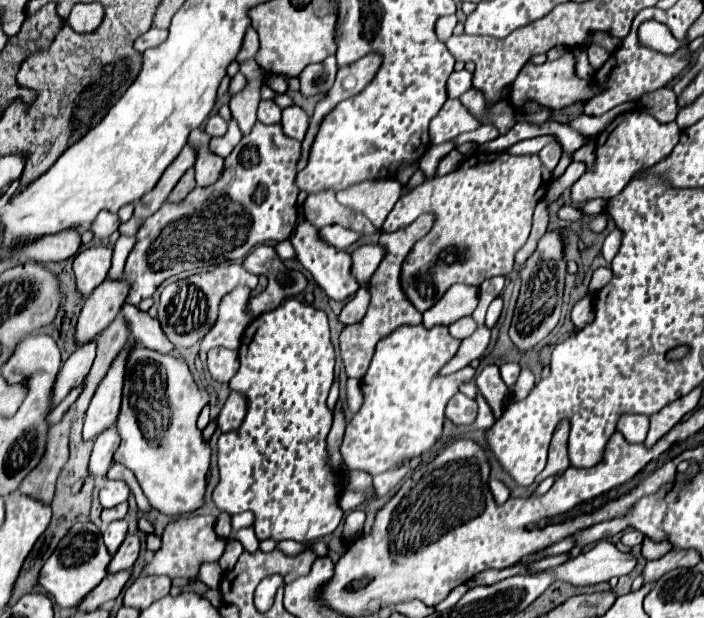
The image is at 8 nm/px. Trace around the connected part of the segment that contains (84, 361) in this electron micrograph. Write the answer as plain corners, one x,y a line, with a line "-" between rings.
96,338
78,346
74,350
74,354
64,362
62,370
58,372
54,390
52,390
52,406
60,404
64,400
64,396
86,378
92,362
94,362
94,354
96,354

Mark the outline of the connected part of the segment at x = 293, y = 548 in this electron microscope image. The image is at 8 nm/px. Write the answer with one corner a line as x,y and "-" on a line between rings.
284,540
277,542
276,547
285,554
295,556
305,549
305,545
293,540

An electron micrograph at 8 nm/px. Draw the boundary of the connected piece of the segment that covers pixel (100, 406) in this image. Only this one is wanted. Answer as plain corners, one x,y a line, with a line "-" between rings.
134,340
126,342
126,348
114,358
114,364
102,378
100,386
96,388
92,402
86,410
86,422
84,422
84,440
96,438
102,430
116,424
118,412
120,412
120,398
122,398
122,386
124,386
124,374
126,374
126,356
130,354
130,348
134,346

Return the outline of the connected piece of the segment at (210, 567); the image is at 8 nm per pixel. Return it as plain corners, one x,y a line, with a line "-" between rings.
202,564
200,572
198,572
198,580
202,584
206,584
208,588
218,588
220,584
220,570
216,564

